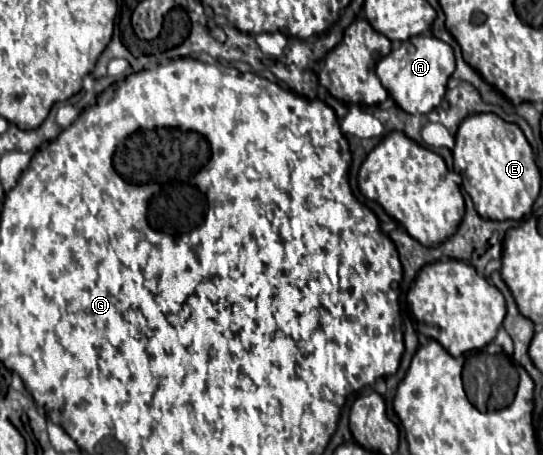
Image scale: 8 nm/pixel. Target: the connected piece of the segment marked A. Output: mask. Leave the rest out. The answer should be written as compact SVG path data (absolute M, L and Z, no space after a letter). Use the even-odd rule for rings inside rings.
M429 33L399 43L395 49L391 49L389 55L381 57L375 67L375 73L383 87L389 91L395 103L407 113L433 111L447 91L447 79L451 77L453 71L455 71L453 47Z

